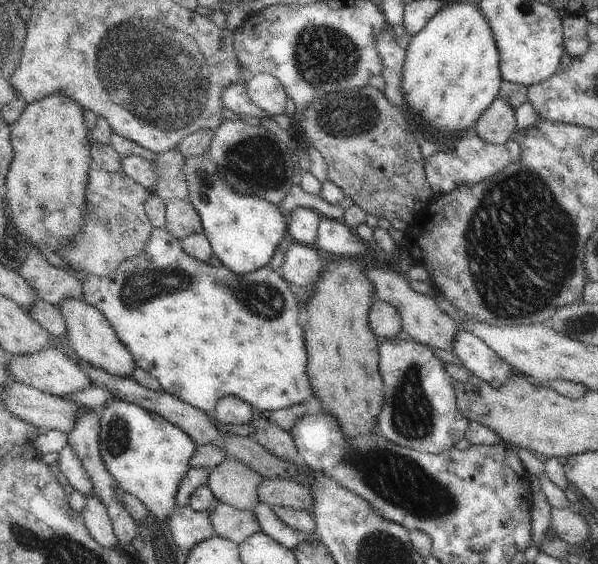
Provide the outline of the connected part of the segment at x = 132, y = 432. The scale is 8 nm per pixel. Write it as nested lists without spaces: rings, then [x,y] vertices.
[[[112,400],[100,412],[99,449],[107,471],[120,489],[135,495],[157,519],[167,519],[176,508],[177,487],[197,445],[175,424],[140,405]]]

